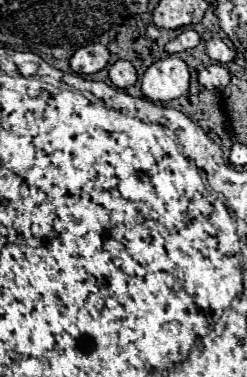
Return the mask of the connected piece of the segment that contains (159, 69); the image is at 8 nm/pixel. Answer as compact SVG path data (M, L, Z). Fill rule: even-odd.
M170 56L154 62L142 78L142 92L154 102L168 102L188 92L188 66L184 60Z

